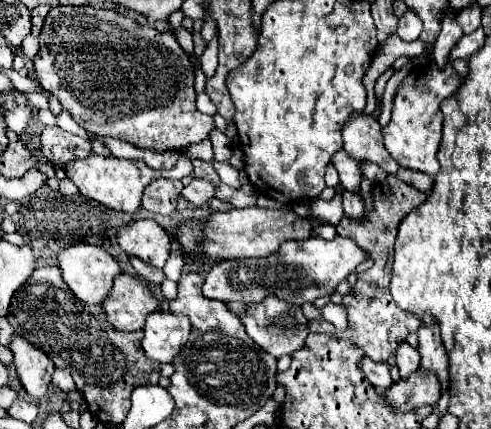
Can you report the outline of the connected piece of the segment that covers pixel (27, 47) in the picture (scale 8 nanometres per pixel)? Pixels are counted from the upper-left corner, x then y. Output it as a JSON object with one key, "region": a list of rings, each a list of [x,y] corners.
{"region":[[[28,35],[24,41],[22,41],[22,45],[20,45],[20,51],[26,55],[26,57],[34,57],[36,53],[38,53],[38,37],[34,37],[34,35]]]}

